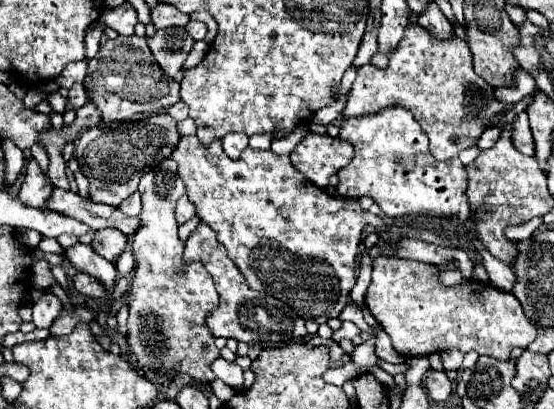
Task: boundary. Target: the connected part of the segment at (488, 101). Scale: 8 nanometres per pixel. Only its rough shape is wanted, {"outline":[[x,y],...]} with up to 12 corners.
{"outline":[[409,24],[387,70],[357,70],[341,118],[401,106],[437,160],[505,106],[461,38]]}

